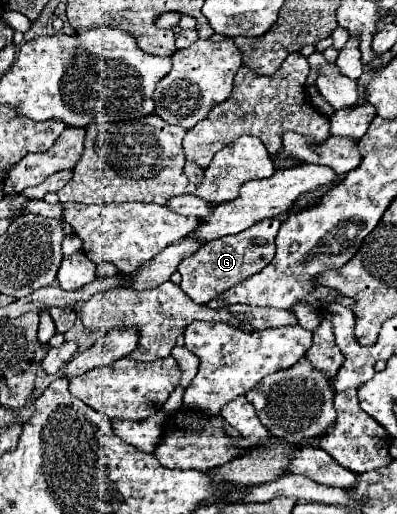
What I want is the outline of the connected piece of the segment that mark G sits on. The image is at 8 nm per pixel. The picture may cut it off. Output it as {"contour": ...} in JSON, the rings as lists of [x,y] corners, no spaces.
{"contour":[[[264,219],[242,233],[226,235],[226,237],[204,243],[196,251],[196,255],[186,257],[178,265],[178,271],[182,275],[182,283],[180,283],[182,291],[194,303],[210,303],[212,299],[220,297],[230,287],[242,283],[250,275],[262,271],[274,259],[274,253],[276,253],[274,237],[278,233],[278,227],[280,227],[278,219]]]}

